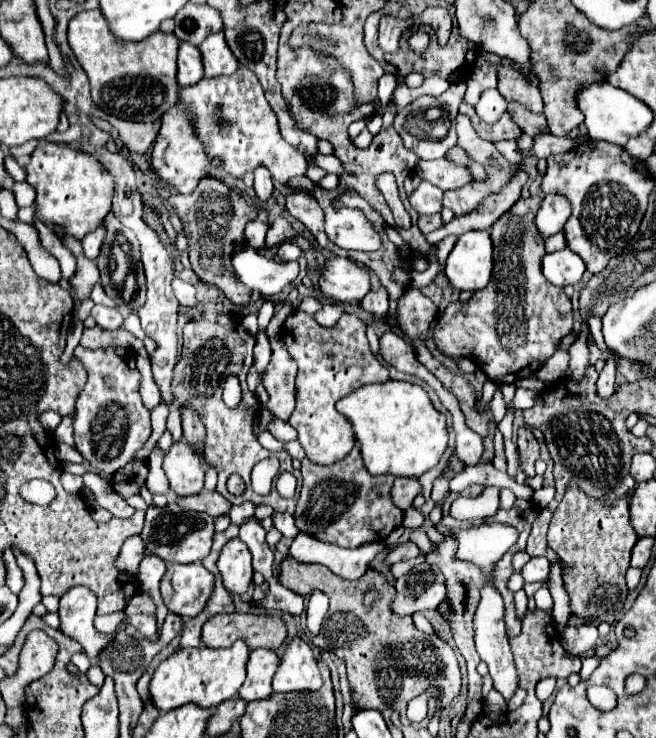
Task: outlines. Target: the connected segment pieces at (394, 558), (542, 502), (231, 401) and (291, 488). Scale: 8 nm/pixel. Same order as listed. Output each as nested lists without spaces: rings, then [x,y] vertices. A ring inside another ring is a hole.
[[[406,541],[406,543],[400,543],[400,545],[396,545],[390,553],[388,553],[388,563],[390,565],[394,565],[394,563],[398,563],[398,561],[408,561],[408,559],[416,559],[420,555],[420,549],[412,543],[412,541]]]
[[[542,487],[542,489],[534,491],[532,501],[534,501],[534,505],[538,505],[538,507],[542,509],[542,507],[546,507],[546,505],[554,499],[554,493],[556,493],[556,489],[554,489],[554,487]]]
[[[228,375],[228,379],[224,380],[222,390],[223,401],[228,407],[236,407],[236,405],[240,403],[240,399],[242,399],[242,389],[240,389],[240,385],[238,385],[236,375]]]
[[[280,473],[278,481],[276,481],[276,489],[284,499],[294,497],[294,493],[296,493],[296,477],[292,473]]]

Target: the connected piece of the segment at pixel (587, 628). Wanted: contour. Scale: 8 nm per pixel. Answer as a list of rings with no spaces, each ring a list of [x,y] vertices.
[[[582,623],[576,627],[568,627],[562,635],[562,647],[572,655],[584,655],[594,647],[598,639],[598,629],[592,623]]]

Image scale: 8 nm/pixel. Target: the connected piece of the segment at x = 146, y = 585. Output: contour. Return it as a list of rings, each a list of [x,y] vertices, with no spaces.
[[[152,553],[146,555],[140,563],[140,573],[138,573],[138,581],[144,593],[148,593],[156,605],[156,619],[158,633],[161,631],[162,623],[168,615],[168,609],[164,607],[162,595],[160,595],[160,581],[166,573],[166,563],[160,557],[154,557]]]

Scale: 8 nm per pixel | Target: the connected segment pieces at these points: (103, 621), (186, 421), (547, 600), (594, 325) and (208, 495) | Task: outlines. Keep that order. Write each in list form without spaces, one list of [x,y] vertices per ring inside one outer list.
[[[114,611],[114,613],[110,613],[110,615],[104,615],[104,617],[96,617],[96,627],[98,627],[98,631],[102,631],[102,633],[110,633],[112,629],[116,629],[116,625],[122,621],[122,617],[124,617],[124,611]]]
[[[180,407],[182,413],[182,429],[184,429],[184,439],[192,445],[192,447],[200,447],[200,441],[206,433],[200,415],[196,411],[192,411],[192,407]]]
[[[546,583],[535,593],[534,600],[539,609],[553,609],[553,599]]]
[[[590,316],[588,319],[589,331],[599,348],[602,352],[605,352],[607,346],[604,342],[602,331],[601,331],[601,318],[597,316]]]
[[[200,491],[198,495],[176,497],[176,503],[184,509],[206,511],[212,517],[220,517],[220,515],[226,515],[230,511],[230,501],[224,499],[218,491]]]

